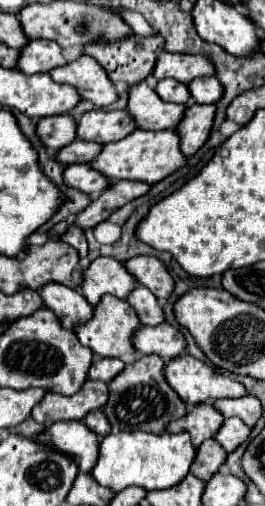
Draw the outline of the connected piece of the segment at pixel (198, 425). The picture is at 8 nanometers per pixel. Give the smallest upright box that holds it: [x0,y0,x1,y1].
[167,403,223,447]

